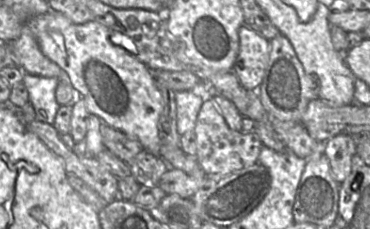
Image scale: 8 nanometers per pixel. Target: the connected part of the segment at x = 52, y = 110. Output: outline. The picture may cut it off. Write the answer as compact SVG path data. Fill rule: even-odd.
M23 73L23 82L28 91L29 102L35 110L36 119L47 124L53 124L60 108L55 97L60 80Z

